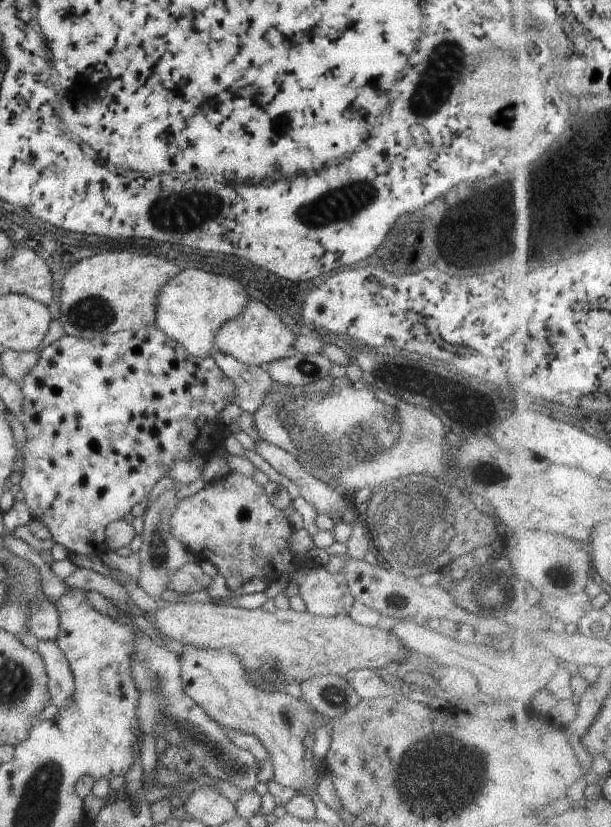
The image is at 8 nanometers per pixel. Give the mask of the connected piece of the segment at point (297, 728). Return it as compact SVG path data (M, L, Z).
M183 645L181 660L181 676L184 692L197 702L206 714L220 726L231 728L242 734L255 736L270 753L274 769L273 779L282 786L292 788L296 793L312 790L316 786L319 770L312 766L311 760L304 760L304 737L313 728L316 710L304 699L295 698L282 689L261 690L250 680L242 660L232 654L228 648L216 650L212 648L196 648L196 646Z

